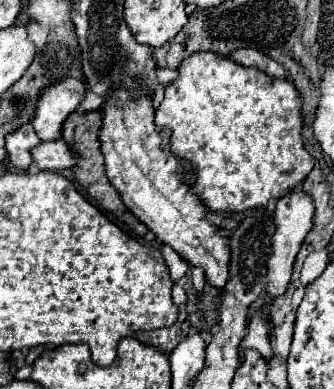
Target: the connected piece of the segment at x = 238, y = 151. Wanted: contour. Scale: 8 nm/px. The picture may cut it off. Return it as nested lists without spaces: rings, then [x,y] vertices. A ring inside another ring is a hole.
[[[197,53],[197,57],[191,57],[189,61],[185,61],[185,65],[181,65],[179,71],[179,79],[173,81],[167,89],[165,89],[165,99],[161,101],[157,115],[155,115],[155,125],[157,129],[165,129],[169,127],[173,131],[171,135],[171,151],[179,157],[183,157],[185,161],[191,163],[193,175],[195,175],[195,187],[193,191],[197,195],[203,197],[203,201],[207,203],[207,207],[211,207],[213,211],[229,211],[229,213],[243,213],[249,209],[265,209],[269,205],[271,199],[281,199],[287,193],[291,193],[299,183],[305,181],[307,173],[313,169],[315,161],[313,157],[307,153],[307,149],[303,147],[301,141],[301,127],[303,127],[303,97],[299,93],[299,89],[285,77],[269,77],[265,73],[261,73],[259,69],[245,69],[241,65],[237,65],[231,59],[225,57],[213,57],[213,53]]]

